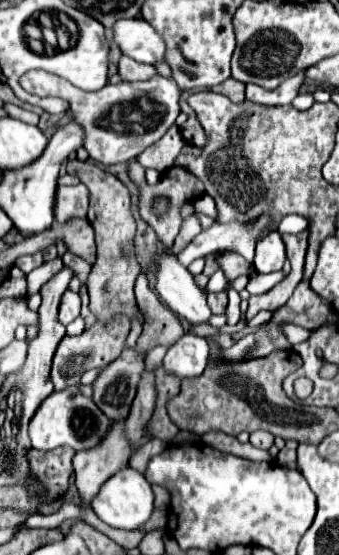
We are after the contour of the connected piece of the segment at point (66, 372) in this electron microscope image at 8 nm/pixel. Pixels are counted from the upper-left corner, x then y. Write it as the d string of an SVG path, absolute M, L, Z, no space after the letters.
M117 318L111 326L91 326L91 330L85 330L81 336L77 338L63 338L55 358L53 358L53 368L51 368L51 380L55 384L55 390L63 390L67 386L73 386L75 382L79 382L83 370L91 370L91 368L103 368L109 362L113 362L121 350L123 350L123 342L129 334L131 324L127 322L127 318Z

